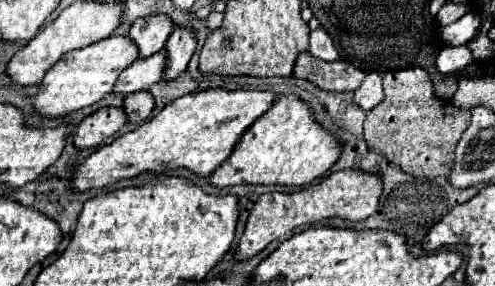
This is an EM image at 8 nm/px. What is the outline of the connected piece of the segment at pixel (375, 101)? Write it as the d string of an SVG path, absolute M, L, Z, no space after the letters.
M368 72L368 78L364 78L360 90L354 92L354 104L364 110L370 112L374 106L378 106L384 100L384 90L382 90L382 78L376 72Z

